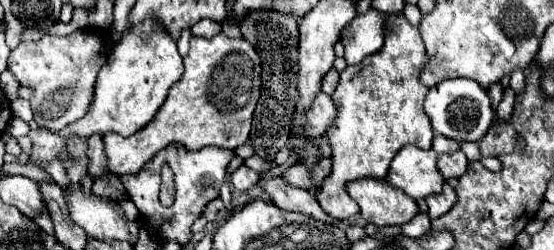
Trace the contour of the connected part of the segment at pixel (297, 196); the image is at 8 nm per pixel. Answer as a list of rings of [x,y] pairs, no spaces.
[[[260,177],[258,185],[270,195],[272,203],[278,205],[280,209],[304,213],[304,215],[314,217],[318,221],[326,221],[330,225],[338,225],[338,219],[334,219],[328,213],[324,213],[324,209],[318,205],[318,201],[316,201],[314,195],[310,195],[304,189],[288,185],[282,177],[272,177],[272,179],[262,179]]]

